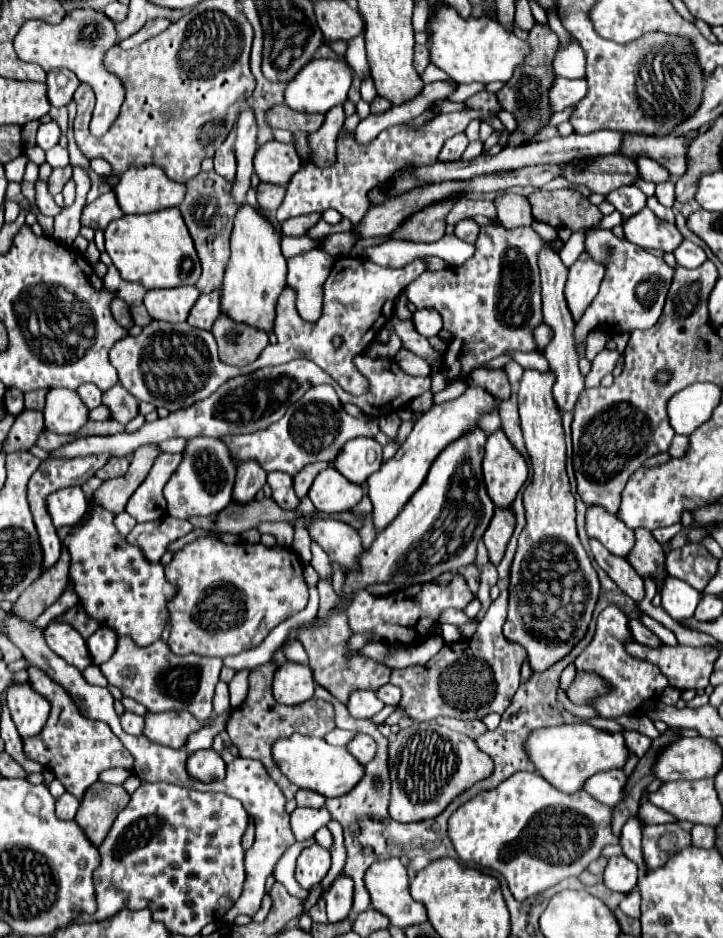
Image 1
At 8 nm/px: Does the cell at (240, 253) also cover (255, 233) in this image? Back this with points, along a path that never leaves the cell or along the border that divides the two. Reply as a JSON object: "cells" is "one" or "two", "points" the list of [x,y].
{"cells":"one","points":[[243,259]]}

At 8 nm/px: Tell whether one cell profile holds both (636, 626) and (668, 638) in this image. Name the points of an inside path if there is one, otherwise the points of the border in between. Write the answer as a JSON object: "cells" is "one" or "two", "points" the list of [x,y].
{"cells":"two","points":[[641,620],[641,623],[644,623],[655,635],[657,635],[657,637],[659,637],[659,639],[661,639],[662,644]]}

